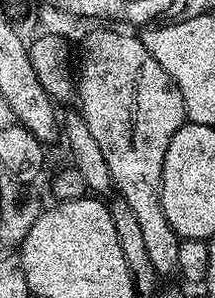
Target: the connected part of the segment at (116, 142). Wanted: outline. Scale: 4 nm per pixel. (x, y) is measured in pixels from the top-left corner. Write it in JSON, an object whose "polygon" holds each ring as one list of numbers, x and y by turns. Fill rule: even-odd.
{"polygon":[[94,32,82,52,82,69,76,72,76,100,82,103,80,115,108,161,117,195,128,202,139,219,149,261,161,277,175,275,181,237,164,216,162,171,172,134,187,123,184,98,176,82,148,54,137,35]]}

